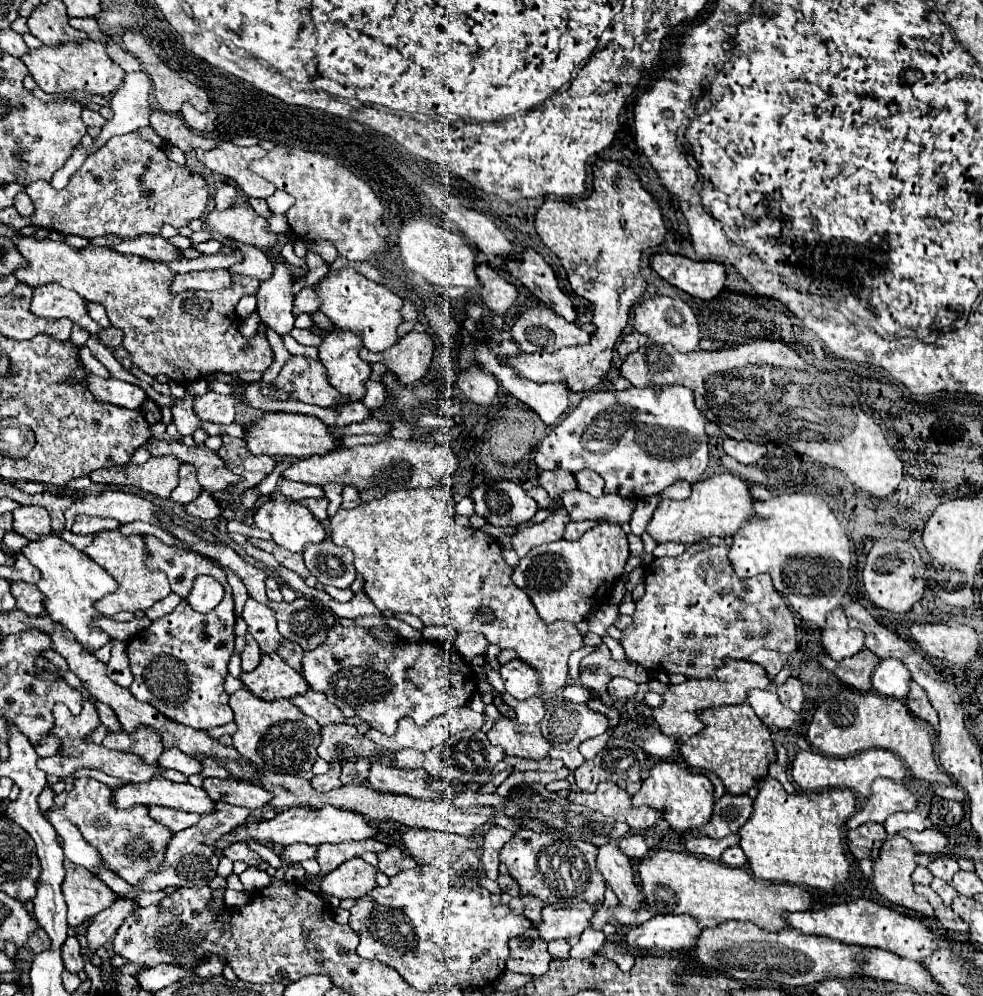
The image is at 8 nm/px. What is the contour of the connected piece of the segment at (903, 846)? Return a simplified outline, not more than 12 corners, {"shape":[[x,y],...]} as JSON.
{"shape":[[895,835],[873,861],[873,885],[895,905],[933,915],[913,891],[915,849]]}

